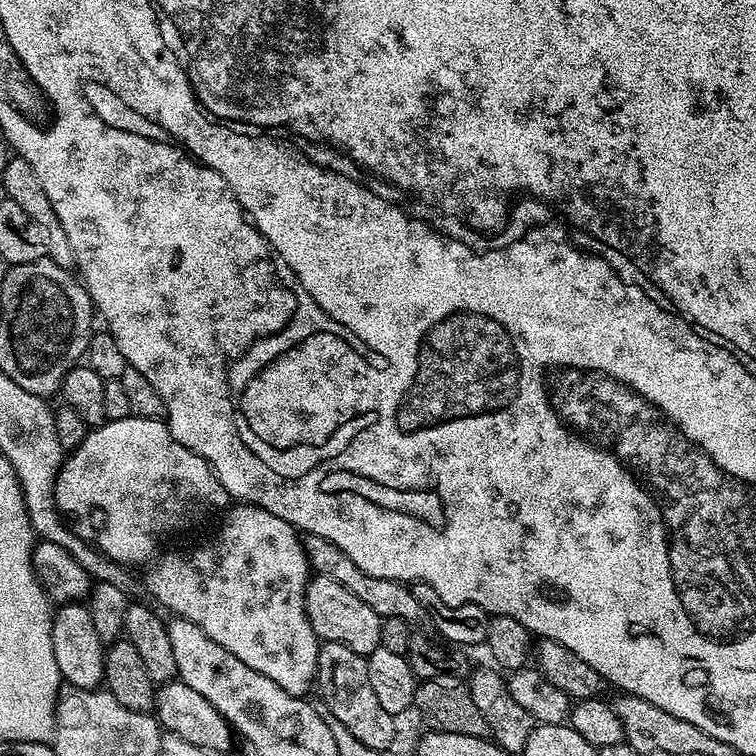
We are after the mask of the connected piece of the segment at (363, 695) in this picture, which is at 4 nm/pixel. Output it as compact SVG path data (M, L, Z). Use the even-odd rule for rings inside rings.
M333 640L323 641L316 663L314 684L317 689L320 687L320 696L324 699L323 707L326 711L334 714L334 718L338 718L338 722L342 722L342 726L346 726L346 730L350 730L350 734L358 738L358 742L362 742L367 748L391 749L391 744L396 740L398 720L378 702L374 686L370 686L368 662L365 657L359 656L345 644Z

